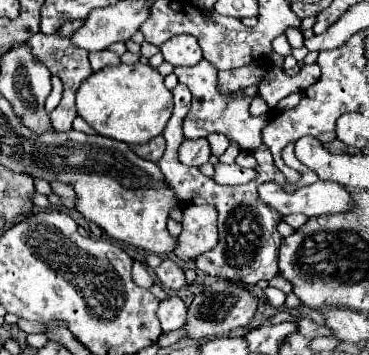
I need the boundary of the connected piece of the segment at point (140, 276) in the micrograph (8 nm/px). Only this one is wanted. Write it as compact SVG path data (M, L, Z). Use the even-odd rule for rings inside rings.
M135 261L133 263L133 279L135 279L135 283L139 283L139 287L145 287L145 289L153 285L151 275L149 275L147 267L141 261Z

